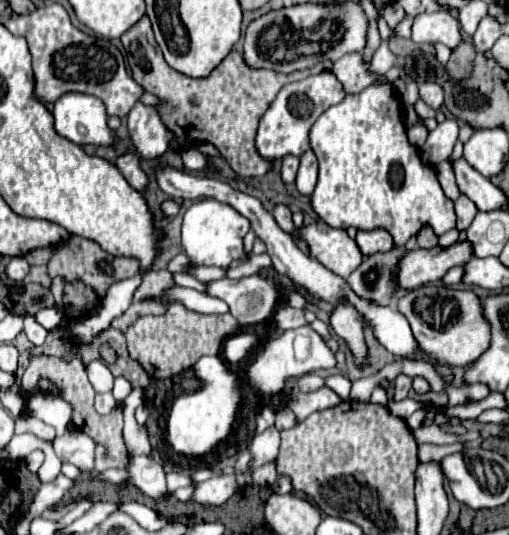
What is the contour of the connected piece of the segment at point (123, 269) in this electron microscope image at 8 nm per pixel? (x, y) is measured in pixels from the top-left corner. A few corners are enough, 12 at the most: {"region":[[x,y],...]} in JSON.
{"region":[[71,235],[57,245],[51,277],[81,279],[99,297],[137,275],[139,261],[115,257]]}

